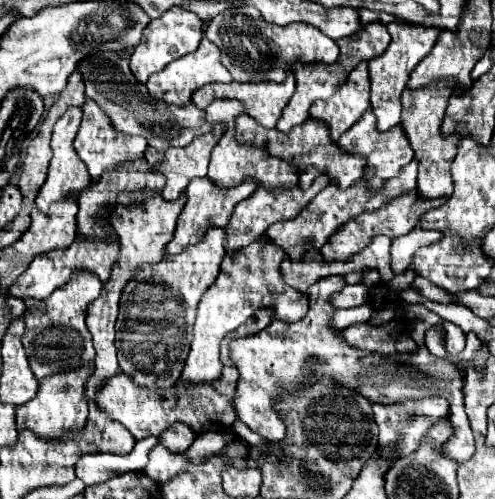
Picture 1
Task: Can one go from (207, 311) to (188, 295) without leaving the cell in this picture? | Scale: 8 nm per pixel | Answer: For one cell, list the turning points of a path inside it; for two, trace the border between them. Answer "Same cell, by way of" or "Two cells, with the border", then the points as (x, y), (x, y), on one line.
Two cells, with the border (179, 381), (185, 359), (190, 351), (199, 301), (203, 293), (206, 293), (206, 290), (215, 282), (226, 254)

